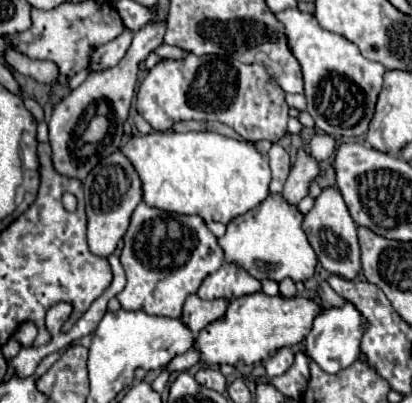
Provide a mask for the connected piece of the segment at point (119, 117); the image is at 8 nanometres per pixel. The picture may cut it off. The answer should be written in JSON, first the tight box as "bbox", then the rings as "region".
{"bbox":[49,20,165,180],"region":[[[165,20],[145,24],[141,30],[135,32],[131,48],[117,66],[91,72],[79,88],[75,88],[65,100],[55,106],[49,120],[49,142],[53,148],[53,164],[59,174],[83,180],[103,156],[109,156],[119,148],[119,142],[123,138],[123,122],[127,120],[127,112],[135,92],[139,64],[147,58],[149,52],[163,44],[165,28]]]}

